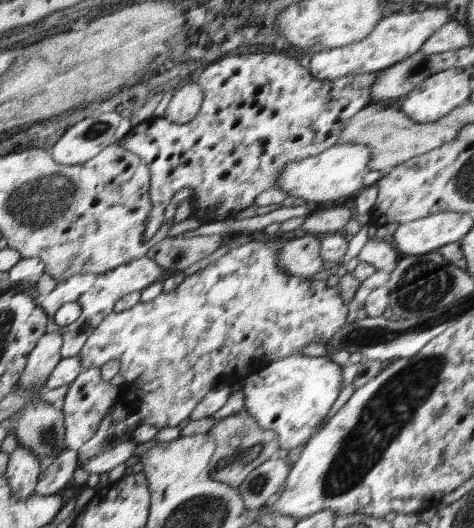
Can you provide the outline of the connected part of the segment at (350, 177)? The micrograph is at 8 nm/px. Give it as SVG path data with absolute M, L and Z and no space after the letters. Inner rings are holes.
M337 143L319 156L311 156L287 165L276 185L281 191L286 191L287 196L303 198L306 202L327 202L339 197L347 198L347 195L363 187L363 177L369 171L367 165L371 159L372 148L369 145Z

